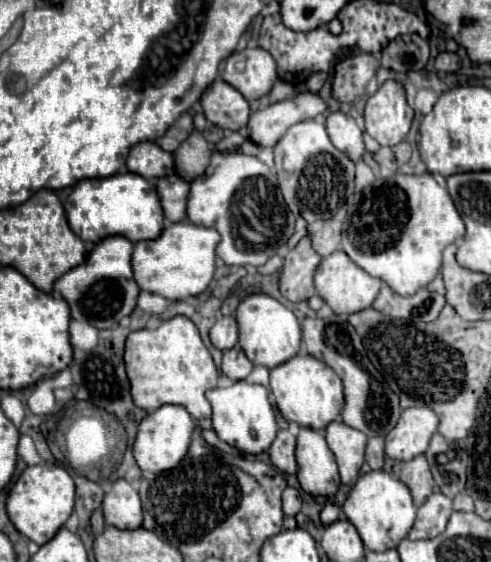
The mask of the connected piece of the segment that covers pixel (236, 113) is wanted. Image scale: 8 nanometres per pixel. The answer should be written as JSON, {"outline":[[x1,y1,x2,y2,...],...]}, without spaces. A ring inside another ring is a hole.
{"outline":[[216,78,210,88,206,88,200,98,200,104,206,114,206,120,226,130,244,128,250,116,250,108,244,96,236,88,226,84,222,78]]}

